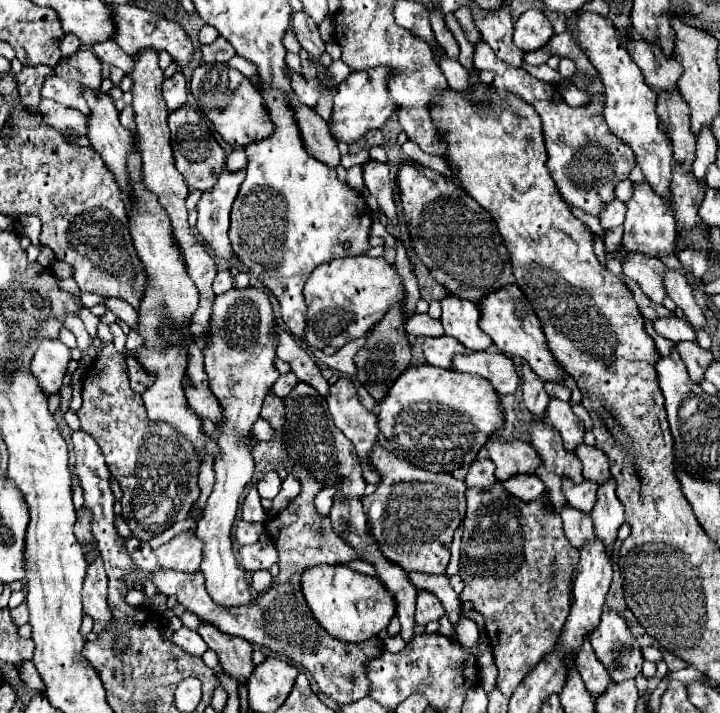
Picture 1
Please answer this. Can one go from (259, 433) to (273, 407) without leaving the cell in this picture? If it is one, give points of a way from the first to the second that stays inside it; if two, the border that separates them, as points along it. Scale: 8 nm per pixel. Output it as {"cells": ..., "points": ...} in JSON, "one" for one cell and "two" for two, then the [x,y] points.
{"cells":"two","points":[[260,418],[264,419],[264,421],[267,421],[270,424],[270,427],[272,427],[272,429],[275,429],[275,432]]}

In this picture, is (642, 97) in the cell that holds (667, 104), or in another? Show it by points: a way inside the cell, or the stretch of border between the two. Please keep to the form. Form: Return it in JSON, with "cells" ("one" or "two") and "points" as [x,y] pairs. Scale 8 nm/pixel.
{"cells":"two","points":[[657,93],[657,112],[659,118],[662,120],[663,128],[667,133],[667,138],[670,138],[671,148],[674,154],[674,161]]}

